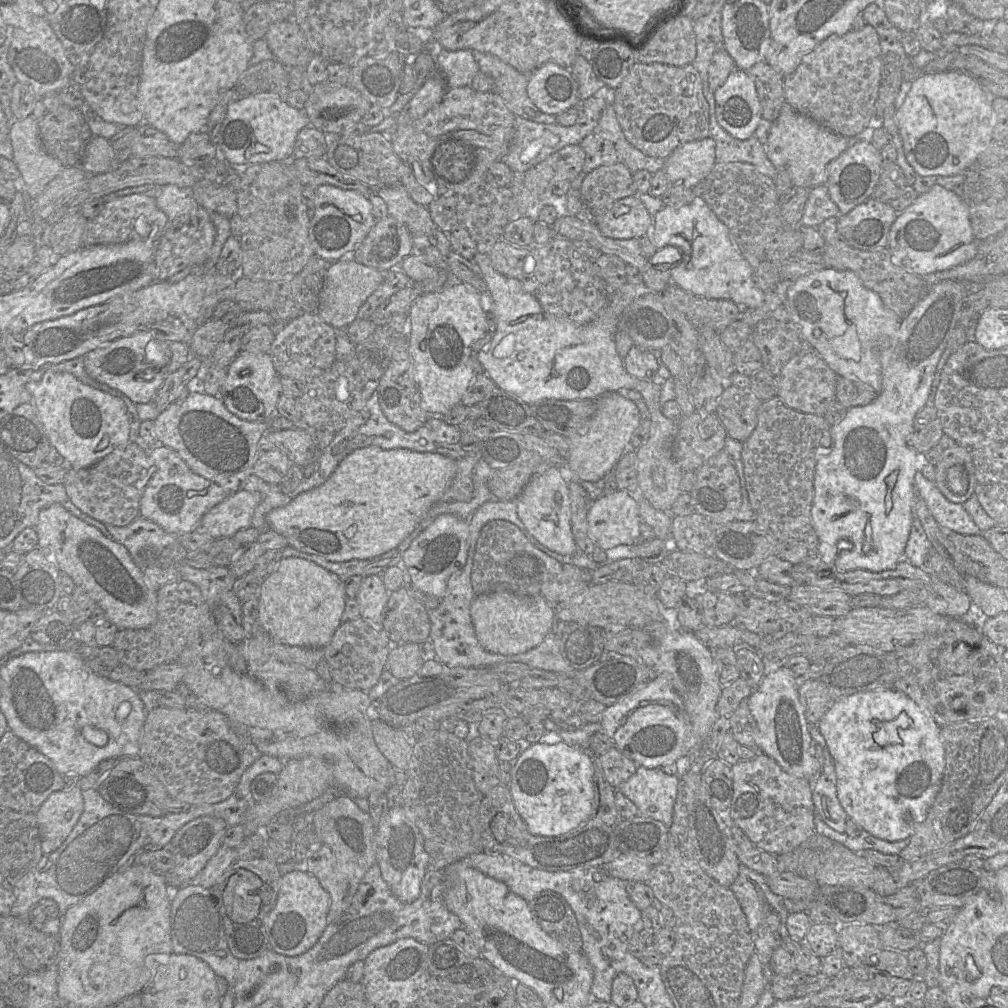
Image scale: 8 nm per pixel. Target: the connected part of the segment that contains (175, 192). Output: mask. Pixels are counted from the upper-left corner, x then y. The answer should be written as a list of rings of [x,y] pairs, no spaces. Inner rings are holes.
[[[145,184],[124,188],[103,196],[100,199],[110,201],[121,196],[132,194],[144,194],[155,198],[157,206],[166,214],[169,221],[200,207],[194,199],[191,188],[181,188],[172,184],[164,186]]]

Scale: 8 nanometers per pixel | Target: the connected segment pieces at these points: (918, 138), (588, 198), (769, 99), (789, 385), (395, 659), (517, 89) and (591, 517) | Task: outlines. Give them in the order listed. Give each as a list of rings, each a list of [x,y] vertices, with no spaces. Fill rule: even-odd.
[[[961,71],[923,72],[911,83],[903,104],[896,109],[898,133],[906,159],[922,176],[951,176],[966,173],[993,140],[995,113],[992,98],[981,83]]]
[[[622,163],[602,165],[589,172],[579,189],[585,211],[582,217],[595,219],[622,198],[640,194],[633,173]]]
[[[760,61],[746,71],[756,86],[762,118],[775,121],[785,103],[784,76],[767,61]]]
[[[799,351],[774,377],[776,397],[795,411],[823,416],[830,404],[836,400],[837,377],[817,352]]]
[[[392,644],[386,668],[400,680],[412,677],[421,668],[423,661],[419,644]]]
[[[471,50],[481,72],[494,80],[494,91],[498,93],[516,117],[538,123],[553,124],[556,115],[542,112],[527,93],[528,75],[515,69],[497,56]]]
[[[616,490],[593,500],[587,513],[588,536],[603,550],[634,545],[641,518],[633,492]]]

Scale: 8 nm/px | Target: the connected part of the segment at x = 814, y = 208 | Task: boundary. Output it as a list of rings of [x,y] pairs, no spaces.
[[[826,185],[809,189],[809,195],[804,206],[801,225],[817,227],[830,217],[838,217],[839,208],[831,200]]]

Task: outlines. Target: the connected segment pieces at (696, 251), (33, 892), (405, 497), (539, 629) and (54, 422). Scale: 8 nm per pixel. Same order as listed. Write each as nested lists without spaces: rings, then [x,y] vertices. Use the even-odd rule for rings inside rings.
[[[694,197],[681,206],[664,205],[654,216],[653,223],[652,244],[657,249],[674,246],[681,252],[681,260],[670,269],[670,275],[672,283],[682,290],[707,299],[731,300],[741,308],[761,307],[768,302],[768,295],[756,286],[750,265],[735,247],[728,227],[703,199]]]
[[[95,789],[83,791],[83,799],[83,812],[66,840],[55,851],[49,854],[43,853],[35,867],[11,884],[11,888],[15,893],[15,902],[9,915],[28,921],[31,909],[44,898],[54,900],[58,905],[60,915],[64,915],[70,907],[90,895],[112,875],[131,864],[139,852],[169,847],[176,832],[187,822],[208,815],[223,819],[228,826],[243,824],[246,811],[253,803],[249,798],[240,798],[232,794],[226,800],[218,803],[191,805],[186,811],[152,817],[123,812],[108,803]]]
[[[397,432],[383,437],[393,449],[358,448],[348,454],[320,486],[304,492],[266,516],[269,530],[281,534],[289,546],[330,562],[366,560],[397,547],[426,516],[455,477],[455,461],[425,450],[427,437]]]
[[[501,590],[475,595],[470,605],[470,616],[476,637],[485,650],[515,655],[526,652],[543,641],[552,630],[555,609],[541,596]]]
[[[46,370],[38,382],[28,382],[27,391],[32,396],[38,417],[45,429],[50,444],[67,461],[68,468],[75,470],[88,468],[103,459],[114,449],[125,447],[129,442],[129,422],[124,402],[108,393],[80,382],[67,372]]]

